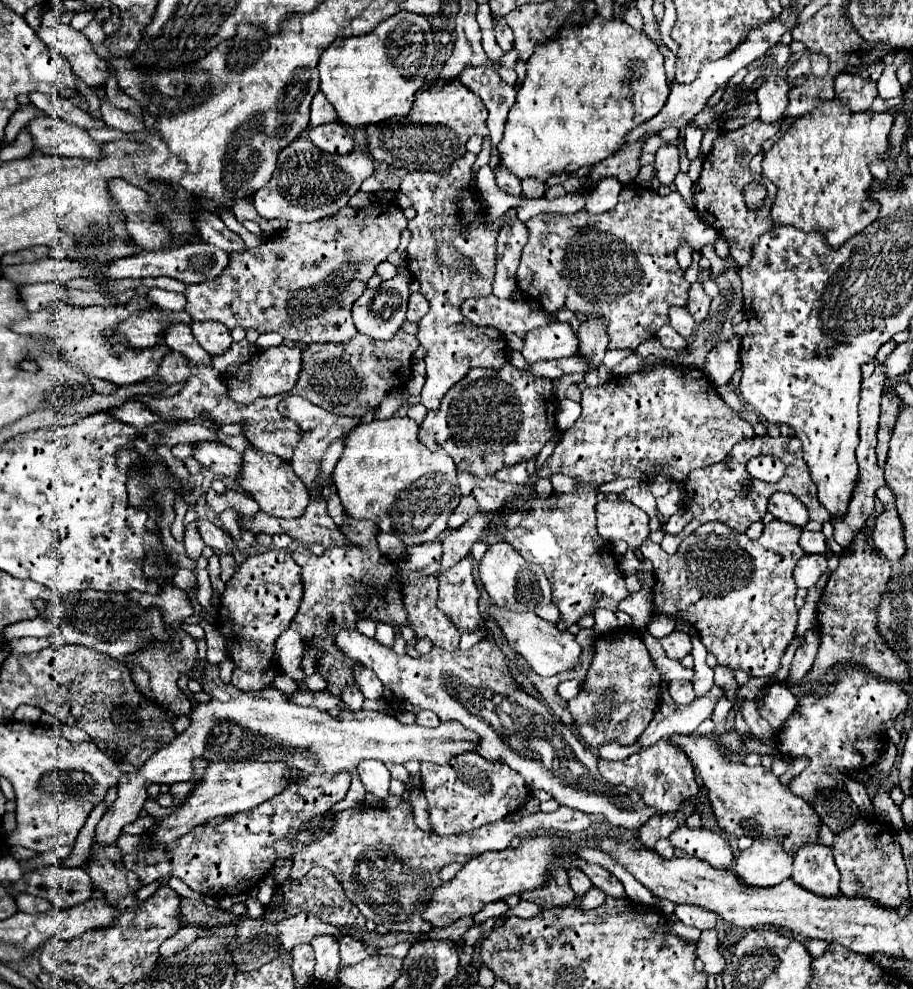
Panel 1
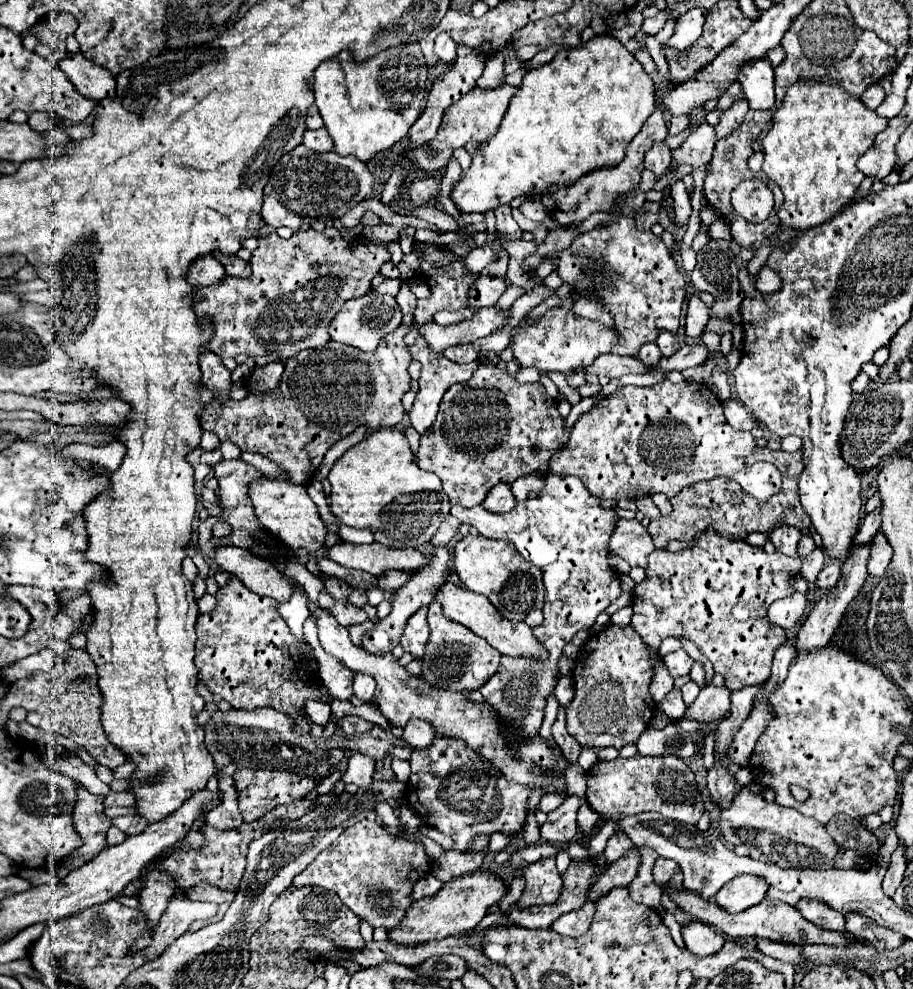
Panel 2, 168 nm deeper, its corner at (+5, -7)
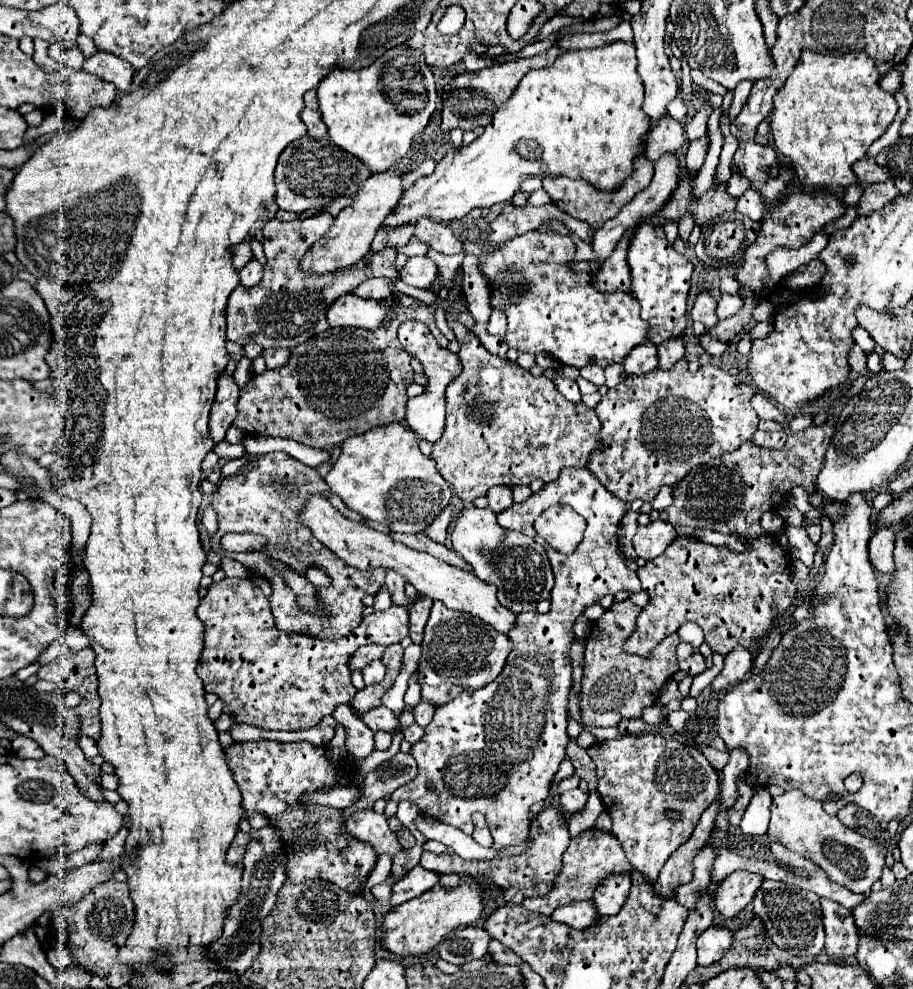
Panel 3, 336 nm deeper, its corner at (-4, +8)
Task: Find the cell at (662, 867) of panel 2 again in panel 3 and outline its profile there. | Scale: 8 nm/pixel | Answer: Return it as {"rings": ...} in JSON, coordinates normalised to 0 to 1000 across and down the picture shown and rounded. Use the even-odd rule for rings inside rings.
{"rings":[[[789,804],[771,820],[756,848],[749,854],[745,854],[743,860],[738,860],[732,867],[732,871],[727,873],[727,877],[723,879],[723,885],[721,885],[719,893],[716,893],[719,903],[723,903],[727,907],[736,907],[736,901],[738,901],[740,895],[754,893],[758,889],[758,881],[760,881],[758,871],[760,871],[760,865],[774,851],[788,816]]]}

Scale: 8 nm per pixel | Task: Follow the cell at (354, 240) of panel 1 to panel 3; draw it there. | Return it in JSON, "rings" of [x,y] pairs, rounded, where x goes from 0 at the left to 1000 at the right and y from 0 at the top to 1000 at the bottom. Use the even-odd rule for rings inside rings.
{"rings":[[[348,215],[344,219],[315,225],[309,225],[300,219],[289,228],[289,256],[294,262],[289,270],[289,280],[278,290],[263,288],[254,294],[248,310],[250,345],[258,345],[263,349],[283,347],[289,353],[322,353],[324,349],[337,345],[342,339],[361,331],[357,314],[372,298],[388,294],[405,280],[438,280],[436,272],[432,270],[432,252],[421,252],[418,256],[401,256],[401,260],[396,260],[383,272],[370,272],[355,278],[331,276],[331,260],[342,252],[344,244],[353,242],[361,234],[361,228],[366,228],[366,217],[361,215]]]}

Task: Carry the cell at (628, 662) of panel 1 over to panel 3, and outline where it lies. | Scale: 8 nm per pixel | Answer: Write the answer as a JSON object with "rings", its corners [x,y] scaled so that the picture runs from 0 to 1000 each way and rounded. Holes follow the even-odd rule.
{"rings":[[[675,608],[655,628],[642,646],[640,685],[635,699],[635,727],[644,735],[675,735],[681,727],[701,727],[703,719],[716,713],[723,705],[725,693],[743,678],[740,654],[743,642],[732,642],[716,654],[712,664],[701,664],[683,658],[686,646],[697,638],[701,614],[692,608]]]}

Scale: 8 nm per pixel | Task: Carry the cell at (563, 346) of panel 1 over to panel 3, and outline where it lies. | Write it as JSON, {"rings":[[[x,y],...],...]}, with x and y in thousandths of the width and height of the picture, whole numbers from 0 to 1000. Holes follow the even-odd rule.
{"rings":[[[581,234],[581,236],[574,236],[574,238],[570,238],[570,240],[559,242],[559,244],[552,246],[548,252],[539,254],[537,258],[532,258],[530,262],[524,264],[524,266],[526,266],[526,274],[535,280],[537,288],[539,288],[539,310],[552,314],[554,321],[556,321],[556,337],[554,337],[552,343],[554,343],[556,351],[563,351],[563,353],[567,353],[567,355],[578,355],[578,357],[583,357],[583,359],[589,359],[589,357],[596,355],[596,357],[609,361],[616,369],[627,369],[627,371],[633,371],[633,373],[637,373],[640,369],[648,369],[648,367],[653,367],[653,369],[657,369],[657,371],[664,371],[664,369],[668,369],[668,367],[681,367],[681,363],[686,361],[686,357],[688,357],[692,351],[697,351],[697,349],[701,349],[701,347],[708,345],[710,329],[708,329],[708,325],[701,323],[701,308],[690,300],[690,296],[670,296],[670,298],[659,298],[659,296],[655,296],[655,292],[651,292],[651,288],[648,288],[648,278],[644,278],[644,276],[627,276],[627,274],[622,272],[622,266],[624,266],[627,262],[629,262],[629,246],[627,246],[627,242],[624,242],[622,238],[611,238],[611,236],[605,236],[605,238],[602,238],[602,236]],[[583,262],[591,262],[594,268],[585,268]]]}

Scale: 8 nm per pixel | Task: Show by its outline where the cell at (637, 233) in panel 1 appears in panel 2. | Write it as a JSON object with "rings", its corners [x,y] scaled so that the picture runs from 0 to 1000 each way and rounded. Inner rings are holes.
{"rings":[[[680,218],[665,231],[652,231],[636,237],[623,253],[601,259],[612,263],[610,275],[628,295],[647,303],[658,303],[674,324],[678,346],[669,354],[674,358],[698,360],[702,348],[717,346],[724,334],[744,334],[746,309],[752,297],[750,279],[742,273],[735,255],[715,235],[696,231],[691,218]],[[663,241],[667,241],[663,245]]]}

